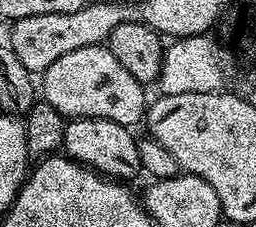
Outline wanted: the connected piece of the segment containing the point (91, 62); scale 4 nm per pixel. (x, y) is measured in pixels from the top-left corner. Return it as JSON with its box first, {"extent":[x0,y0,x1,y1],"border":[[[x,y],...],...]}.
{"extent":[39,44,147,128],"border":[[[105,44],[79,48],[67,56],[59,56],[59,60],[55,60],[55,64],[51,64],[51,68],[43,71],[39,78],[40,97],[47,104],[51,104],[51,108],[55,108],[66,120],[106,118],[115,120],[115,124],[123,124],[130,128],[136,127],[136,122],[140,123],[147,113],[145,90],[146,87],[139,80],[135,80],[135,76],[131,76],[131,72],[127,72],[127,68],[119,64],[119,60],[115,60],[115,56]]]}

